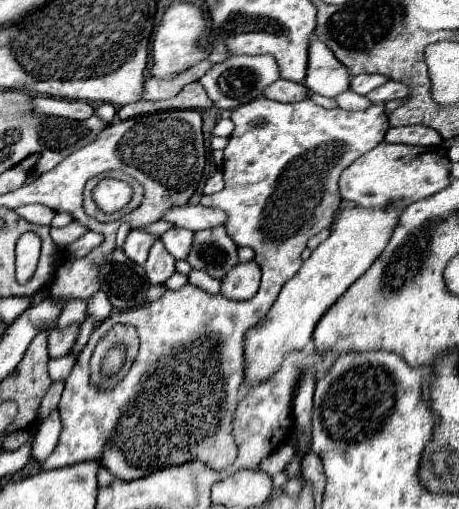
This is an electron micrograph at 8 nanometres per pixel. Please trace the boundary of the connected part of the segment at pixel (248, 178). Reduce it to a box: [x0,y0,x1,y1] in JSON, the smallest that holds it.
[41,97,389,481]

